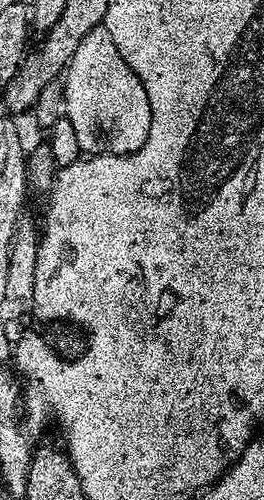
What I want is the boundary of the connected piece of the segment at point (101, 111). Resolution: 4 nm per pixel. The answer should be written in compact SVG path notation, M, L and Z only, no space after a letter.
M102 25L89 29L89 33L81 37L61 76L61 83L64 83L61 88L62 114L69 125L73 125L74 132L83 131L83 139L77 139L79 147L87 143L87 131L95 131L95 127L99 127L99 131L107 131L107 127L111 127L111 131L143 131L143 127L131 127L131 123L139 123L135 111L139 111L139 91L143 86L129 65L125 65L121 53L117 53L117 45L113 45L113 37L107 35Z

